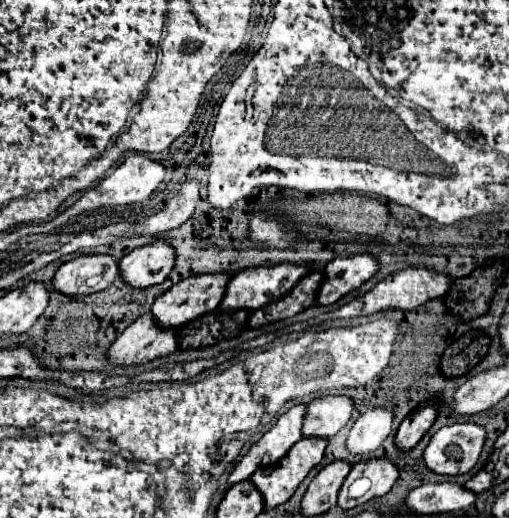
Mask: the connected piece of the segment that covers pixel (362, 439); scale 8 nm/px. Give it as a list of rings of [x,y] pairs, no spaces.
[[[368,407],[352,425],[348,435],[348,451],[350,453],[368,453],[382,445],[392,427],[394,411],[386,407]]]

